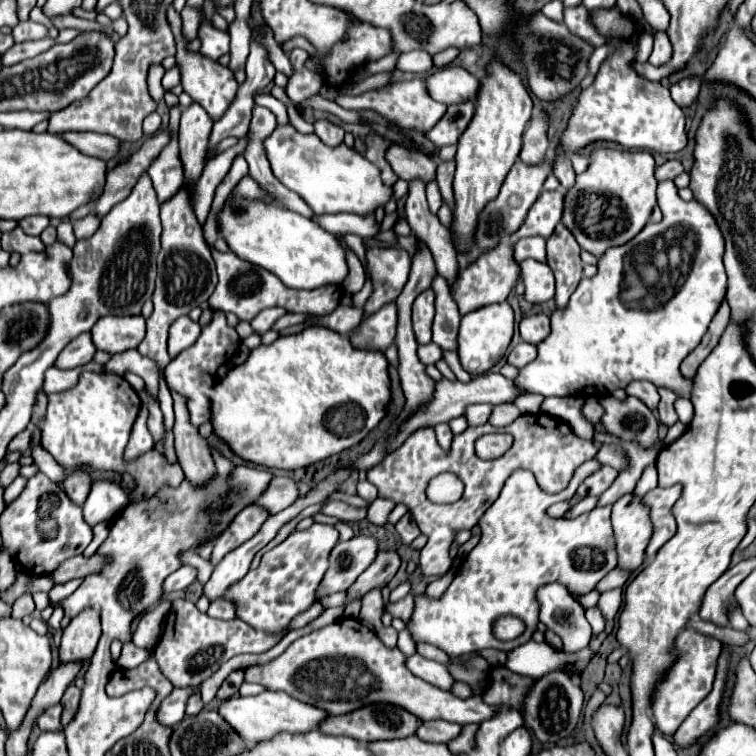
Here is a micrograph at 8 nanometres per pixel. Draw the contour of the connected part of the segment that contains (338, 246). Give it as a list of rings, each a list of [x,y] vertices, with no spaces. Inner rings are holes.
[[[234,199],[224,203],[218,223],[220,235],[230,245],[230,251],[276,273],[288,287],[318,289],[322,285],[342,285],[348,277],[348,249],[344,249],[344,243],[336,235],[294,211],[258,201],[248,203]]]

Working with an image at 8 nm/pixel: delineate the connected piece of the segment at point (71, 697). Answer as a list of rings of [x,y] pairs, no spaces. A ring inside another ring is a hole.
[[[68,685],[68,689],[64,691],[64,697],[62,697],[62,707],[64,707],[64,713],[62,713],[62,725],[68,725],[74,717],[76,717],[76,711],[80,707],[80,695],[82,691],[76,687],[76,685]]]

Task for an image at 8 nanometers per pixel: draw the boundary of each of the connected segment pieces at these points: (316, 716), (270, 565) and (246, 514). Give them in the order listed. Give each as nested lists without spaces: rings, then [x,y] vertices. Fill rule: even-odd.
[[[264,691],[254,697],[230,697],[220,705],[218,711],[236,729],[236,733],[240,733],[240,737],[248,743],[268,741],[274,735],[284,733],[284,731],[292,733],[292,735],[308,733],[308,731],[318,729],[322,725],[322,721],[330,717],[328,711],[316,709],[316,705],[294,699],[282,691]]]
[[[312,523],[304,531],[294,531],[280,545],[264,553],[256,571],[250,571],[228,593],[226,599],[236,603],[236,617],[248,621],[254,629],[282,631],[288,621],[314,603],[314,591],[328,569],[328,553],[338,543],[334,525]]]
[[[248,505],[246,509],[242,509],[232,523],[224,529],[224,533],[216,539],[214,543],[214,551],[210,557],[212,567],[216,567],[226,553],[230,553],[232,549],[240,547],[242,543],[246,543],[252,535],[258,533],[258,529],[262,527],[262,523],[268,519],[266,509],[260,509],[256,505]]]

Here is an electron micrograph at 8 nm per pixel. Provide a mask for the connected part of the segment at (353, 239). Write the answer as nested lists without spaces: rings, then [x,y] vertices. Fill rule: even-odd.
[[[348,234],[343,237],[345,243],[351,248],[356,255],[359,257],[362,265],[365,268],[367,277],[369,276],[368,270],[367,270],[367,262],[366,262],[366,249],[363,246],[363,239],[357,235]]]

